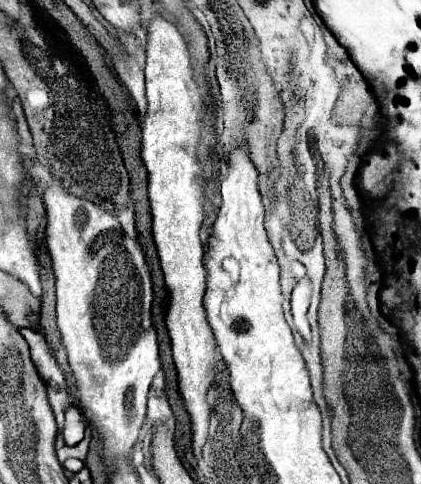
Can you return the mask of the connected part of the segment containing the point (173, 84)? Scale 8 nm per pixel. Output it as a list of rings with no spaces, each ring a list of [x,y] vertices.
[[[155,17],[147,25],[149,37],[147,37],[147,65],[145,65],[145,85],[147,85],[147,117],[143,121],[143,163],[149,171],[149,201],[151,201],[151,215],[153,215],[153,239],[157,245],[157,253],[161,259],[161,267],[165,273],[165,285],[171,295],[171,303],[167,309],[167,329],[171,337],[171,349],[173,349],[173,361],[179,375],[179,393],[183,397],[183,403],[187,407],[187,413],[191,417],[191,429],[193,429],[193,453],[195,457],[201,457],[201,447],[207,439],[209,429],[209,403],[207,403],[207,391],[213,381],[213,373],[217,373],[215,363],[215,343],[213,343],[213,331],[207,323],[205,309],[203,309],[203,295],[205,295],[205,281],[207,273],[203,267],[205,247],[199,239],[199,229],[205,217],[205,197],[203,197],[203,173],[201,163],[197,161],[197,147],[199,147],[199,121],[201,121],[201,93],[197,89],[197,83],[193,79],[193,67],[187,43],[179,29],[165,21],[163,17]]]

